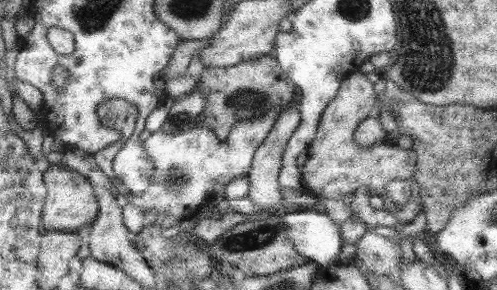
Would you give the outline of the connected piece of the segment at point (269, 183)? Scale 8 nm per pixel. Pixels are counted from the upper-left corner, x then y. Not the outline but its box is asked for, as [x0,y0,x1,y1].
[245,105,299,215]

